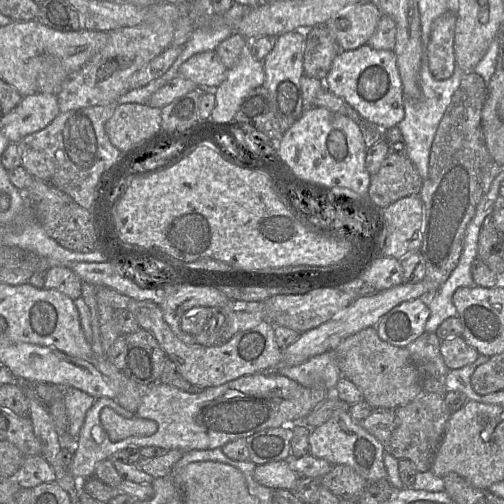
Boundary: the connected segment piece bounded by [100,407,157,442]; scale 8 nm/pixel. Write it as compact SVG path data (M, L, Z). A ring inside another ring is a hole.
M108 407L102 409L100 421L112 442L117 442L130 436L150 436L157 431L157 424L153 420L127 419Z

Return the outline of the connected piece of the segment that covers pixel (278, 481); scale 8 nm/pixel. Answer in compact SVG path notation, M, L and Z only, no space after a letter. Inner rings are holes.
M280 460L257 465L254 470L254 479L260 485L273 490L293 490L300 476L292 469L289 460Z

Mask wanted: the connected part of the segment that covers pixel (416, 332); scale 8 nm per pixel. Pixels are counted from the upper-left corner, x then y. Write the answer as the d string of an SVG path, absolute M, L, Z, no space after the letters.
M416 298L402 302L383 315L376 329L382 340L405 348L425 332L429 316L427 299Z

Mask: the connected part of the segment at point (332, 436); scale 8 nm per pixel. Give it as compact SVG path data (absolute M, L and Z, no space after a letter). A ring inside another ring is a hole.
M347 409L336 410L325 423L311 428L309 438L310 454L324 459L332 465L349 466L364 477L368 482L387 479L384 465L384 445L366 431L361 422L355 421Z

